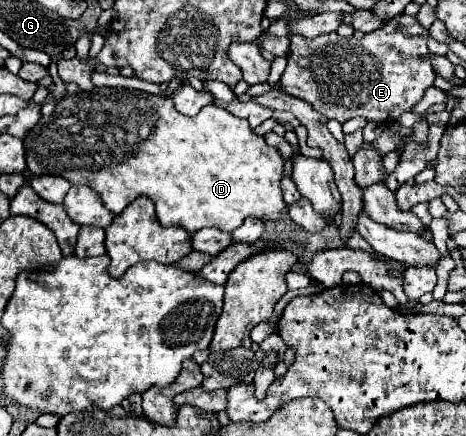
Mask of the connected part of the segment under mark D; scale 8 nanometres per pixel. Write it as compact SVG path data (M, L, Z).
M93 88L91 92L77 92L59 100L55 112L43 116L27 132L23 144L31 176L63 176L71 184L89 186L113 214L121 214L137 196L149 196L157 206L161 226L175 224L193 234L207 226L233 232L247 216L277 220L279 214L287 212L281 194L281 154L261 136L253 134L247 122L215 104L205 106L197 116L189 118L177 112L173 102L163 96L123 88Z

